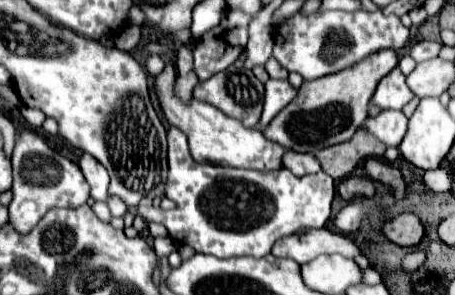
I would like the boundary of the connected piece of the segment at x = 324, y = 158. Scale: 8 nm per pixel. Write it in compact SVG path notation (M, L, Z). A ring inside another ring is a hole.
M360 127L350 141L328 147L324 151L316 151L316 159L320 161L324 173L334 179L344 179L360 161L366 161L368 157L382 159L384 151L386 145L382 141L376 141L372 133Z

